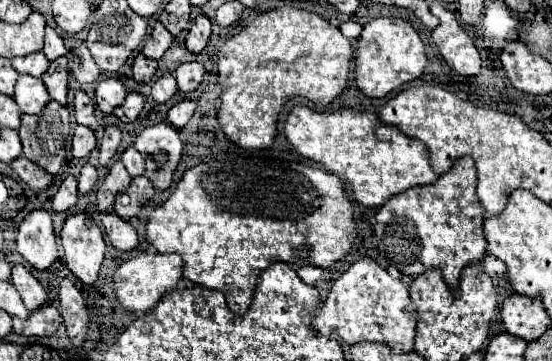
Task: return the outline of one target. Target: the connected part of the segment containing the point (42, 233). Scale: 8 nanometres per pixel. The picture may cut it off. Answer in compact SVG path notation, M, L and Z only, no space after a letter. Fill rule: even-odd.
M33 210L25 216L17 234L17 252L35 270L47 270L57 260L59 254L49 212Z

